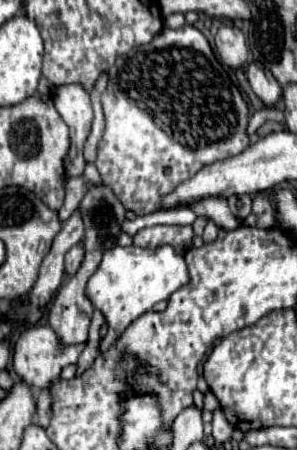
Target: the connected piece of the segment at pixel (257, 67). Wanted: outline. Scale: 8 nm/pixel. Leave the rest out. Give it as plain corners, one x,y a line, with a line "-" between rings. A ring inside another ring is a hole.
253,61
247,65
247,79
255,95
267,107
275,107
275,103
281,99
281,85
271,75
271,71
267,71
267,67
263,67
259,61

